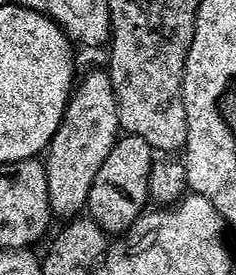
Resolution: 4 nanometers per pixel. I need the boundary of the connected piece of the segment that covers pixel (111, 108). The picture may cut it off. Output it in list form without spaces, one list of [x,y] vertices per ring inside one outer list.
[[[98,72],[88,75],[84,82],[77,87],[75,93],[69,97],[64,118],[52,137],[46,151],[46,169],[48,172],[48,209],[63,220],[77,217],[88,205],[88,193],[94,184],[94,176],[98,176],[98,168],[110,156],[110,152],[118,145],[118,131],[120,130],[120,116],[116,113],[116,92],[112,79],[107,73]]]

